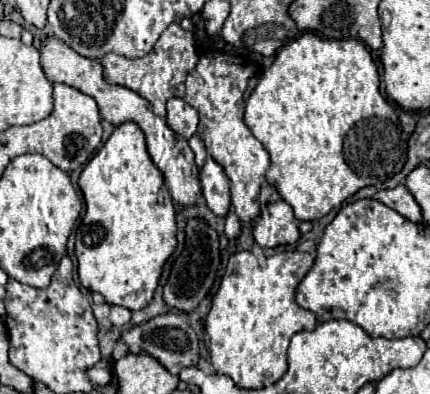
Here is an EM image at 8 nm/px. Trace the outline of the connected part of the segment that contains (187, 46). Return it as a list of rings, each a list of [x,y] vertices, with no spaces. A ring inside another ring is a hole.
[[[172,23],[166,27],[166,31],[156,41],[154,49],[142,57],[142,59],[126,59],[116,53],[108,53],[100,59],[104,67],[104,79],[114,85],[128,87],[136,91],[140,97],[150,101],[154,113],[158,117],[166,117],[166,101],[170,97],[184,97],[184,79],[186,75],[196,67],[198,53],[194,45],[194,35],[190,31],[184,31],[178,23]]]

